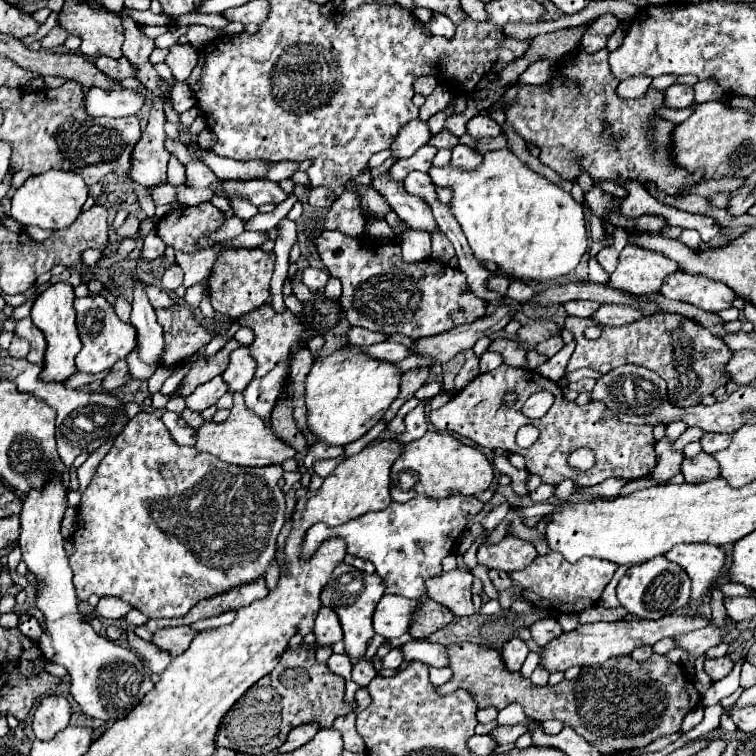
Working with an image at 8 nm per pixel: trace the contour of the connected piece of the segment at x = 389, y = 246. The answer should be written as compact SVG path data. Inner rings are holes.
M304 219L304 233L306 237L312 237L314 249L326 267L326 271L332 277L338 277L342 281L342 309L346 313L346 319L350 325L358 325L370 331L382 331L386 335L402 333L412 339L432 337L440 335L452 327L458 327L462 323L472 323L486 315L488 301L476 297L466 283L466 277L462 271L452 269L446 263L440 263L436 259L424 259L420 263L404 263L400 255L398 241L390 243L364 243L358 237L348 237L340 231L322 231L320 219Z

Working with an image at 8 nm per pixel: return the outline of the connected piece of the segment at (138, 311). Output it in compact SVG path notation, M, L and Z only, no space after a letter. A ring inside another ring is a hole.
M138 281L134 285L132 325L136 327L136 333L138 333L140 359L144 363L158 363L158 359L164 351L164 337L162 337L162 327L156 321L154 307L148 301L142 281Z

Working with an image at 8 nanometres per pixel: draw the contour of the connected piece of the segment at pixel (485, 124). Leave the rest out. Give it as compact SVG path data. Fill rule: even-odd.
M476 115L468 121L468 133L474 137L474 139L482 139L482 137L498 137L502 133L502 127L492 121L488 115Z

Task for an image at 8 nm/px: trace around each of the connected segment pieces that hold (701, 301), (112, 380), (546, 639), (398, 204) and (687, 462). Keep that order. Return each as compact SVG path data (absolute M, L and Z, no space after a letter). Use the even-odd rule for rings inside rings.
M682 269L664 279L660 293L668 299L698 305L710 313L718 313L722 309L732 307L732 301L736 297L728 285L714 279L706 279L704 275L690 275Z
M122 359L102 379L102 387L104 387L104 391L114 391L114 389L118 389L118 387L122 387L126 383L128 383L128 363L126 363L126 359Z
M550 617L550 619L542 619L540 623L534 623L534 625L530 627L530 633L532 633L534 641L536 641L540 647L544 647L544 643L550 643L550 641L556 639L558 635L562 635L564 631L562 631L560 623Z
M384 173L380 177L374 177L372 187L384 195L384 199L390 203L390 209L406 221L412 229L424 229L430 231L436 227L436 221L432 219L432 209L426 201L406 193L404 185L400 181L394 181L390 173Z
M702 451L696 457L684 459L682 473L688 483L702 483L702 481L710 481L710 479L718 477L720 467L716 467L716 459L712 459L712 455Z

